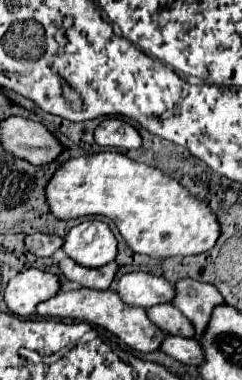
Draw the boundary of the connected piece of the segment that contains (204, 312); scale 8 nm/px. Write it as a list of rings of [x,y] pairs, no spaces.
[[[191,278],[179,280],[179,284],[175,284],[175,292],[177,294],[175,300],[171,300],[171,304],[191,320],[197,334],[201,336],[201,332],[209,322],[213,306],[221,304],[223,296],[213,284],[191,280]]]

